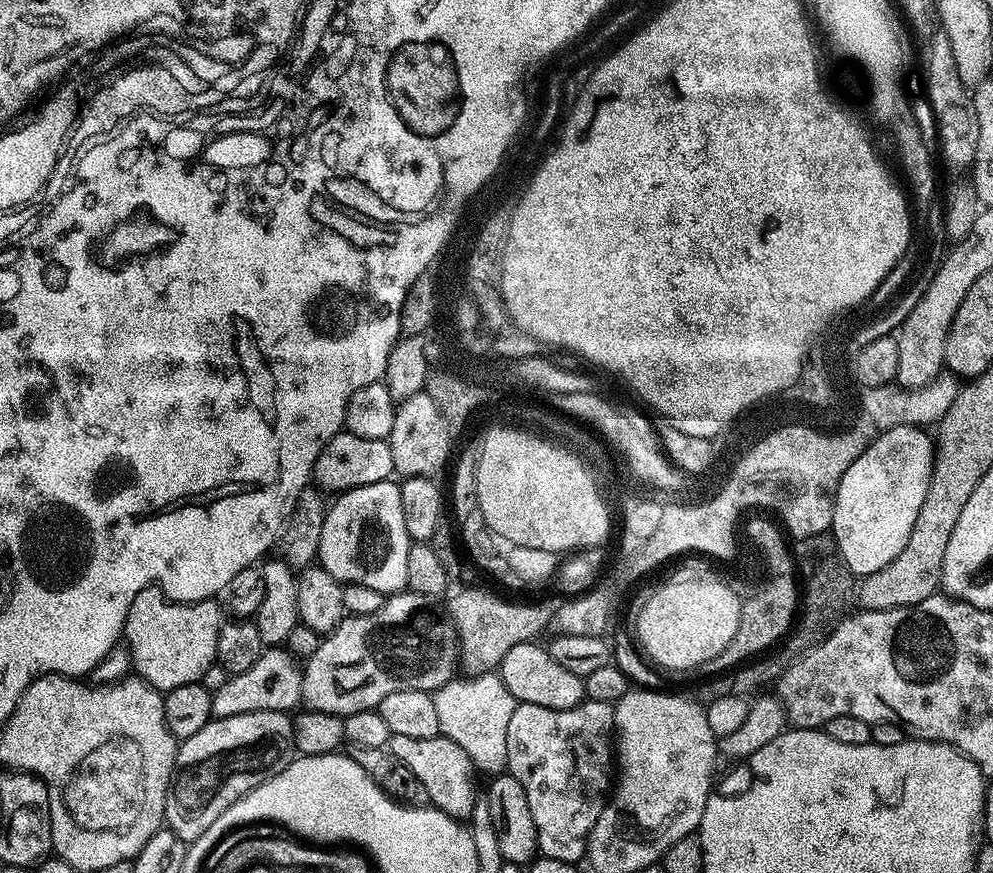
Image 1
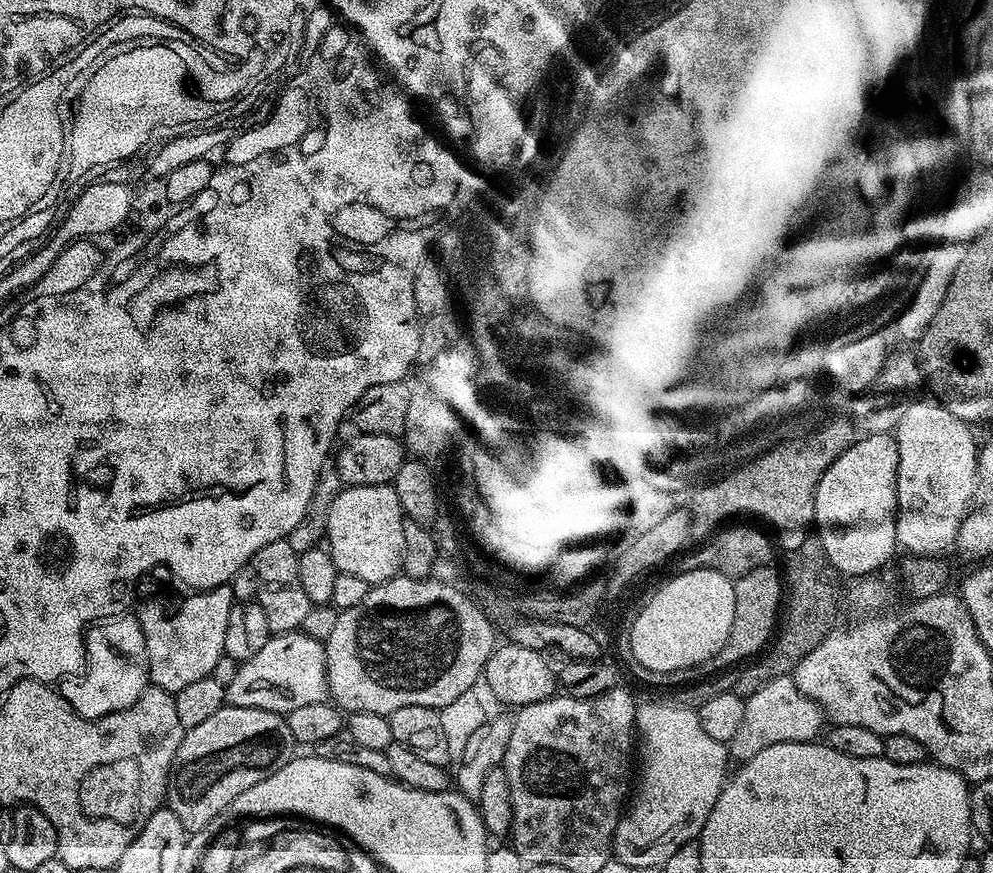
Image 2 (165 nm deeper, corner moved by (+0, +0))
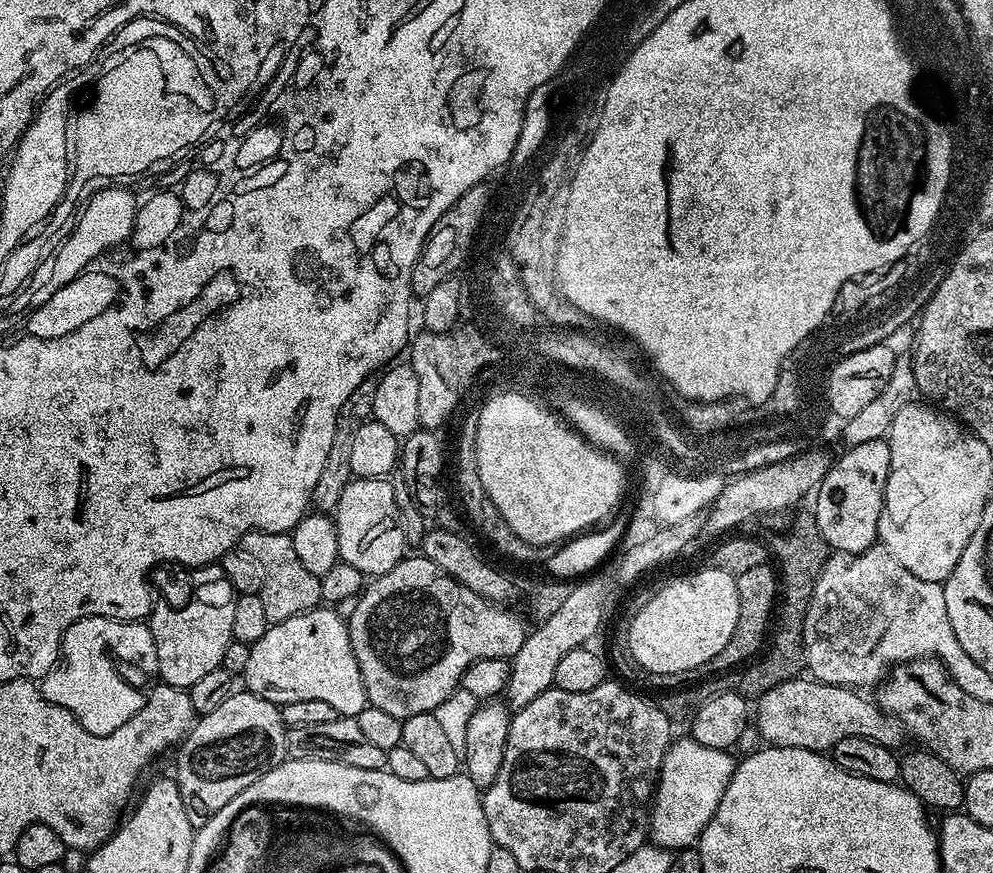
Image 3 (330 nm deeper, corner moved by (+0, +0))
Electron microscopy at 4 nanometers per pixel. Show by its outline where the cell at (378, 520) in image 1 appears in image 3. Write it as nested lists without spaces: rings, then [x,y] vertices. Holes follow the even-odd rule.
[[[354,478],[350,481],[346,490],[342,490],[342,498],[335,506],[334,519],[340,559],[350,562],[350,566],[355,566],[357,570],[362,570],[365,577],[375,578],[386,574],[394,570],[397,562],[405,559],[403,519],[394,500],[394,490],[387,479]]]

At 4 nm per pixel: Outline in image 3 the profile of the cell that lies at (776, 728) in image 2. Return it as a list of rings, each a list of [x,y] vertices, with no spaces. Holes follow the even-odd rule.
[[[797,678],[787,680],[774,690],[766,690],[754,704],[754,727],[759,739],[765,745],[773,748],[801,748],[811,752],[827,753],[834,746],[834,742],[842,742],[842,738],[866,738],[869,736],[874,742],[893,750],[899,749],[899,744],[906,740],[906,733],[900,721],[893,716],[880,711],[880,705],[875,699],[868,700],[855,688],[843,688],[837,684],[824,684],[821,680],[811,678]]]

